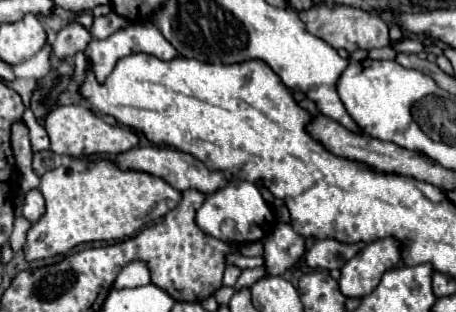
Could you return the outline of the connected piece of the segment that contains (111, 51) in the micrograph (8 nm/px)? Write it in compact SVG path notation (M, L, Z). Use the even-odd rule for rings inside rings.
M149 21L119 29L107 39L93 39L85 49L87 59L93 63L97 81L105 81L115 63L131 53L151 53L163 61L177 57L173 45L165 41L165 37L161 37L161 33Z

